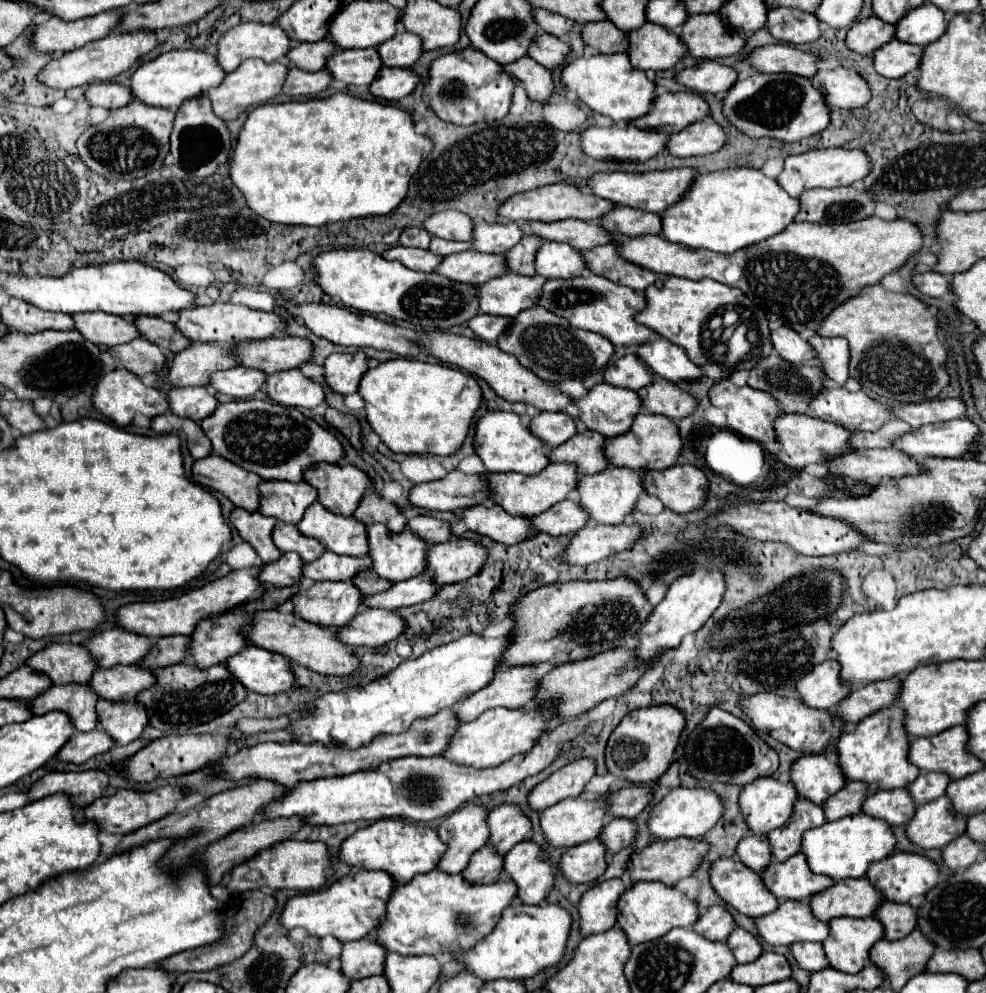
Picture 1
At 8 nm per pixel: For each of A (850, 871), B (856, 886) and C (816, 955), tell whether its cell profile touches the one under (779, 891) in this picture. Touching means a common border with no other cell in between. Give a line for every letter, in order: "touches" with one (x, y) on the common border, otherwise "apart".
A: touches (813, 871)
B: touches (820, 891)
C: apart

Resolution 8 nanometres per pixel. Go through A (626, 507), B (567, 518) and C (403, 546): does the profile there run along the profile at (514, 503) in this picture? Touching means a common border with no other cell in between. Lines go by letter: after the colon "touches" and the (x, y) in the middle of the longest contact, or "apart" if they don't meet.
A: touches (577, 483)
B: touches (552, 505)
C: apart

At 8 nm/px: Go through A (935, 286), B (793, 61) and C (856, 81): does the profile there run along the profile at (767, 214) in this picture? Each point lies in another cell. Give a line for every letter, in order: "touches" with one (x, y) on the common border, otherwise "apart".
A: apart
B: apart
C: apart

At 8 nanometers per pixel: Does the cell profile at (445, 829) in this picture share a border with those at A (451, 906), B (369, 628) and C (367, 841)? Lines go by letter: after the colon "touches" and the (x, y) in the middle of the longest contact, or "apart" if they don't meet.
A: touches (447, 872)
B: apart
C: touches (443, 843)

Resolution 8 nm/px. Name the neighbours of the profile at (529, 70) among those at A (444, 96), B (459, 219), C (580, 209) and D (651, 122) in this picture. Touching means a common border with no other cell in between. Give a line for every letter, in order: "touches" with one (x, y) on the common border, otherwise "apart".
A: touches (508, 74)
B: apart
C: apart
D: apart

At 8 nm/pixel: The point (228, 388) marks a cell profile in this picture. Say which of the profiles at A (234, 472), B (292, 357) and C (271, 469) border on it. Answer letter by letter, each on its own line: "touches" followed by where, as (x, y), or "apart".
A: apart
B: touches (256, 368)
C: touches (244, 398)

